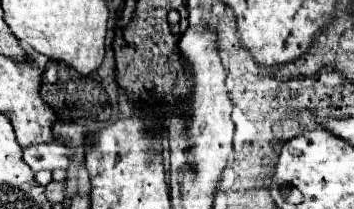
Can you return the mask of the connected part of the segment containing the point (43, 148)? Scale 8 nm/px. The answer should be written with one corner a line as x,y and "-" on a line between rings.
57,142
35,144
35,146
23,148
23,160
29,164
33,172
55,170
55,168
67,170
71,156
73,156
73,148
57,144

